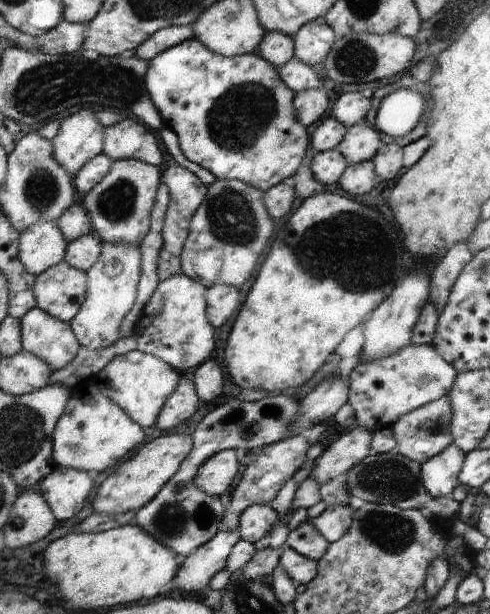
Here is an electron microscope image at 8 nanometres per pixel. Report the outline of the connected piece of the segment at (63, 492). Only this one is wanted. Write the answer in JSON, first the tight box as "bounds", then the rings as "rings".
{"bounds":[40,467,96,521],"rings":[[[58,467],[40,483],[40,493],[54,509],[58,521],[68,521],[84,509],[94,489],[94,479],[96,473],[72,467]]]}

